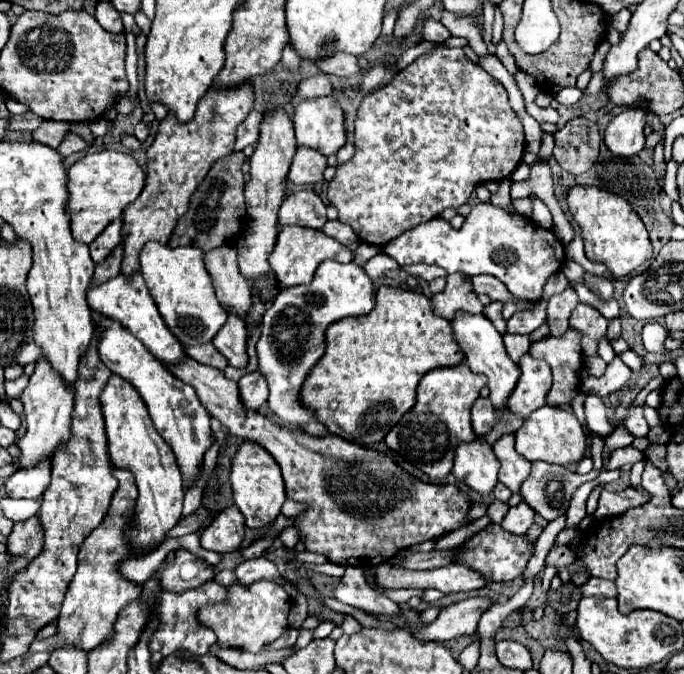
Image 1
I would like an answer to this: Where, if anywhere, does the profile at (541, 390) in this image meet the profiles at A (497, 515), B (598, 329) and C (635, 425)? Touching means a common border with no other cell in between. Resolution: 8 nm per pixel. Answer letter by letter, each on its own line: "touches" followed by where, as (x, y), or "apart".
A: apart
B: apart
C: apart

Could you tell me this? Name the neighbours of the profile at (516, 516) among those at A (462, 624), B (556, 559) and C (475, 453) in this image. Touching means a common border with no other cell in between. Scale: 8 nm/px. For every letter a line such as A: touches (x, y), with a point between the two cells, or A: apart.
A: apart
B: apart
C: apart

